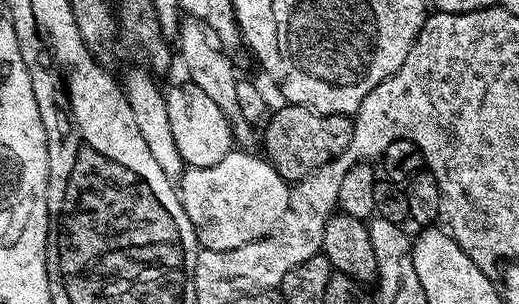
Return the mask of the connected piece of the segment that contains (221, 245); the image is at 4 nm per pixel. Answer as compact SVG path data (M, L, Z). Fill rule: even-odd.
M234 148L218 164L210 164L210 168L193 166L185 169L178 179L180 203L190 216L190 224L196 233L197 243L205 250L229 250L242 248L242 244L250 244L259 238L265 238L275 230L276 225L288 211L289 183L259 153L249 152L244 148Z

